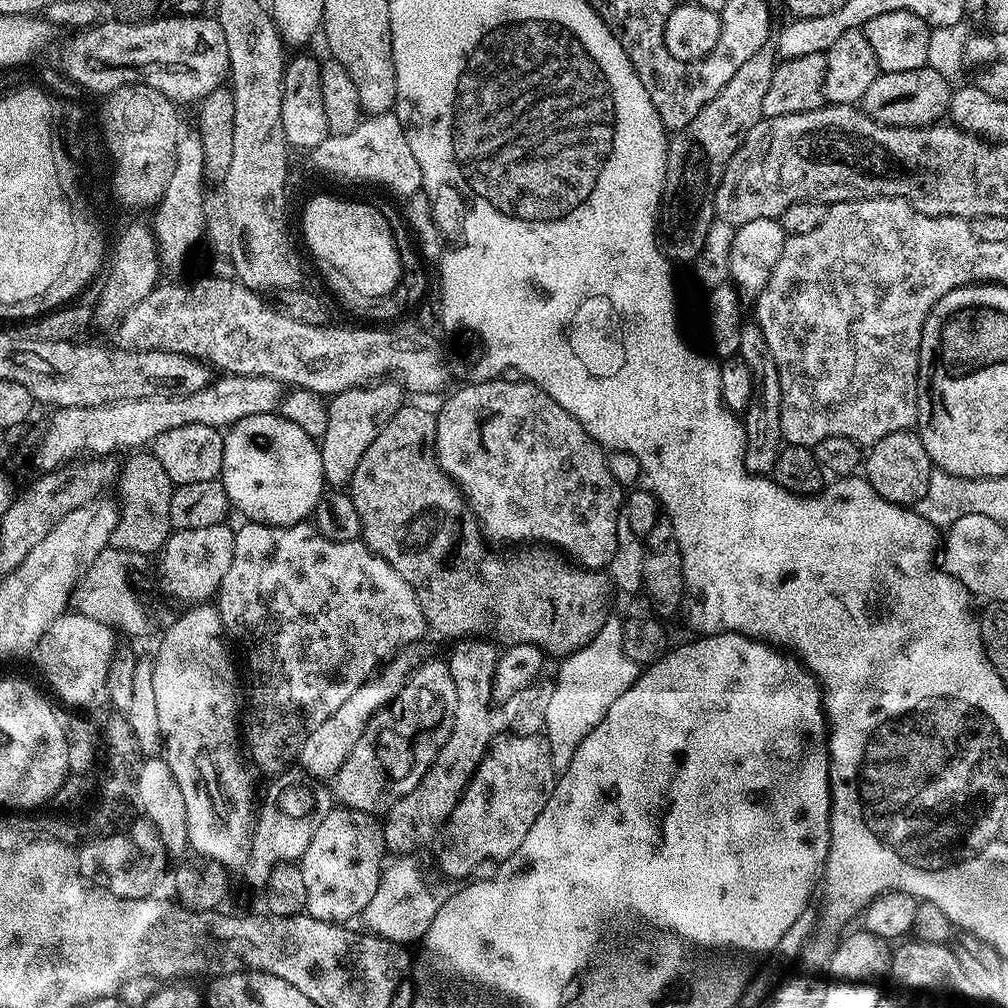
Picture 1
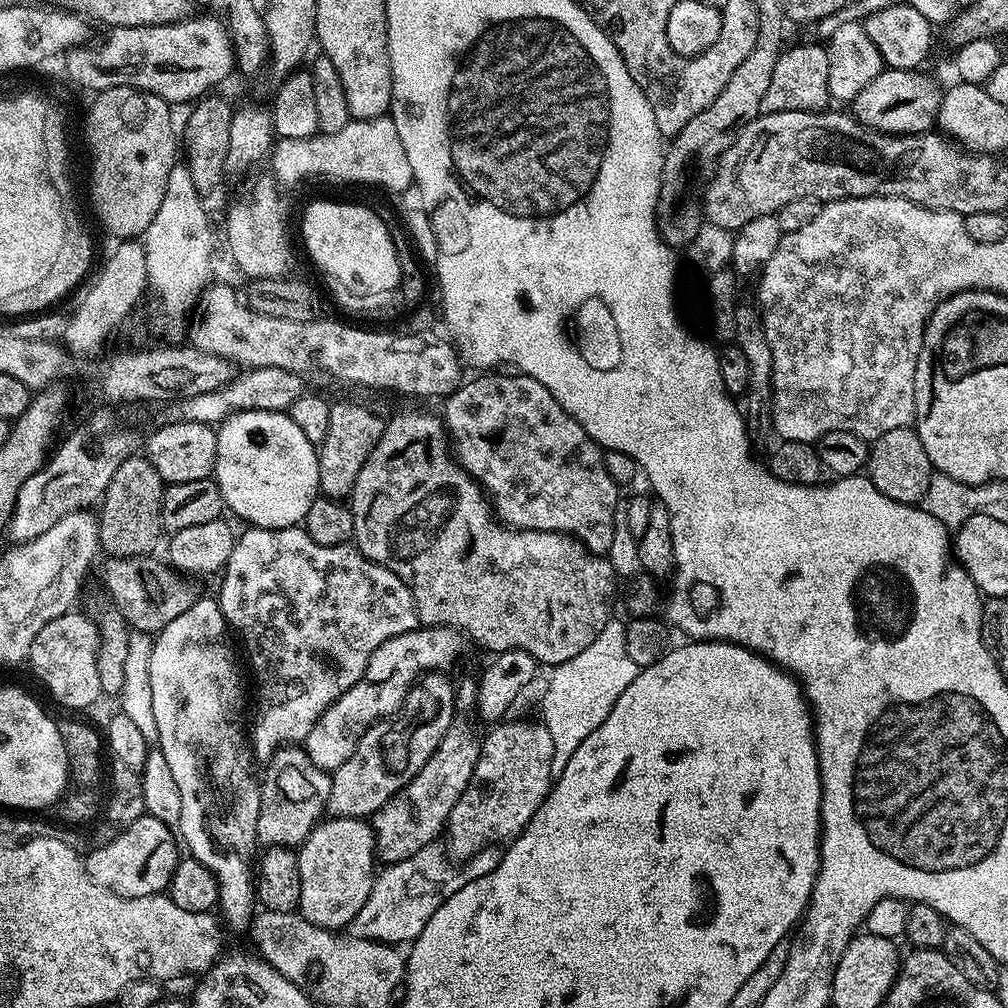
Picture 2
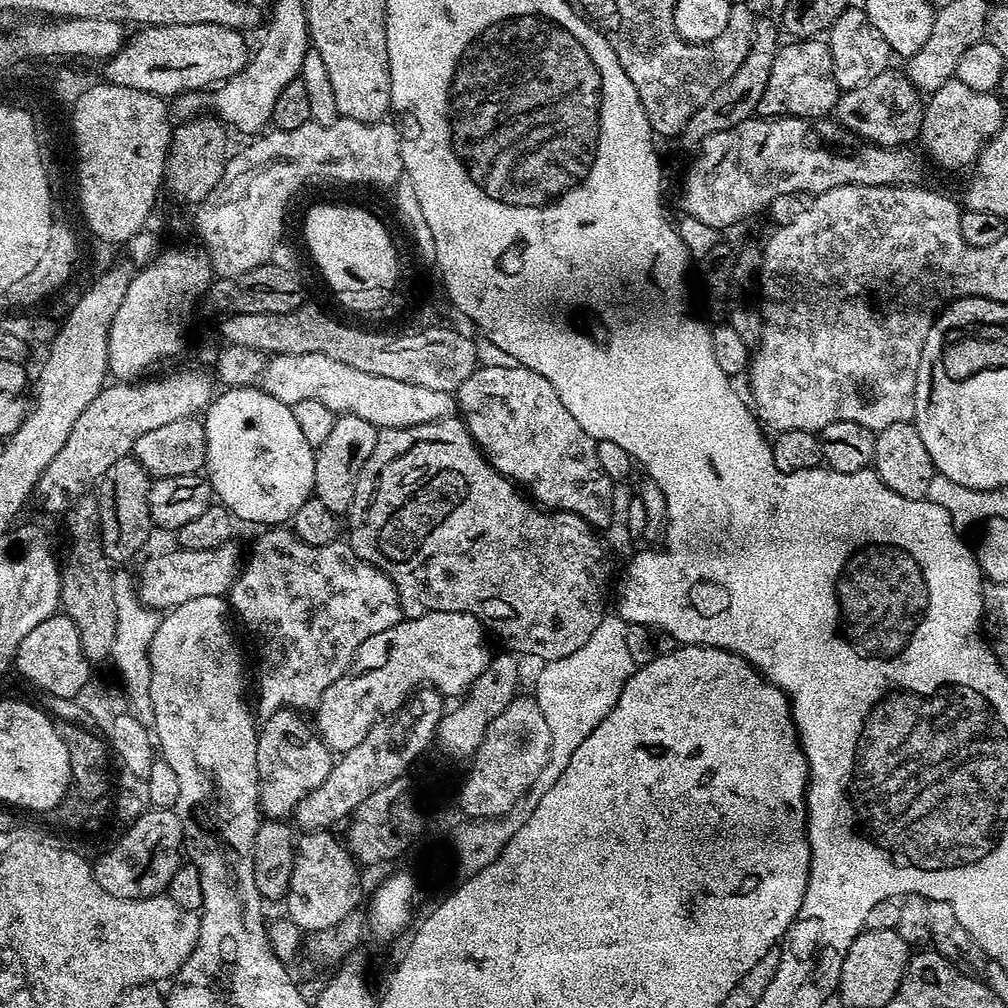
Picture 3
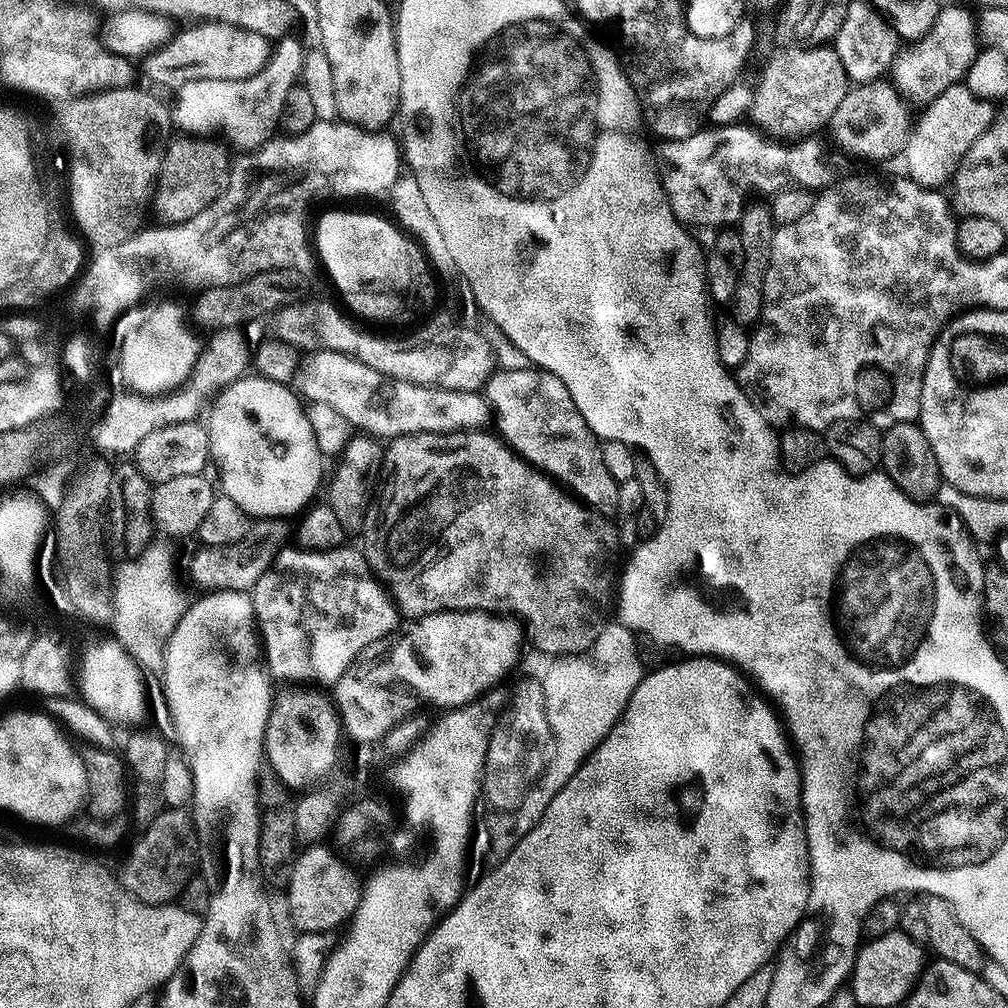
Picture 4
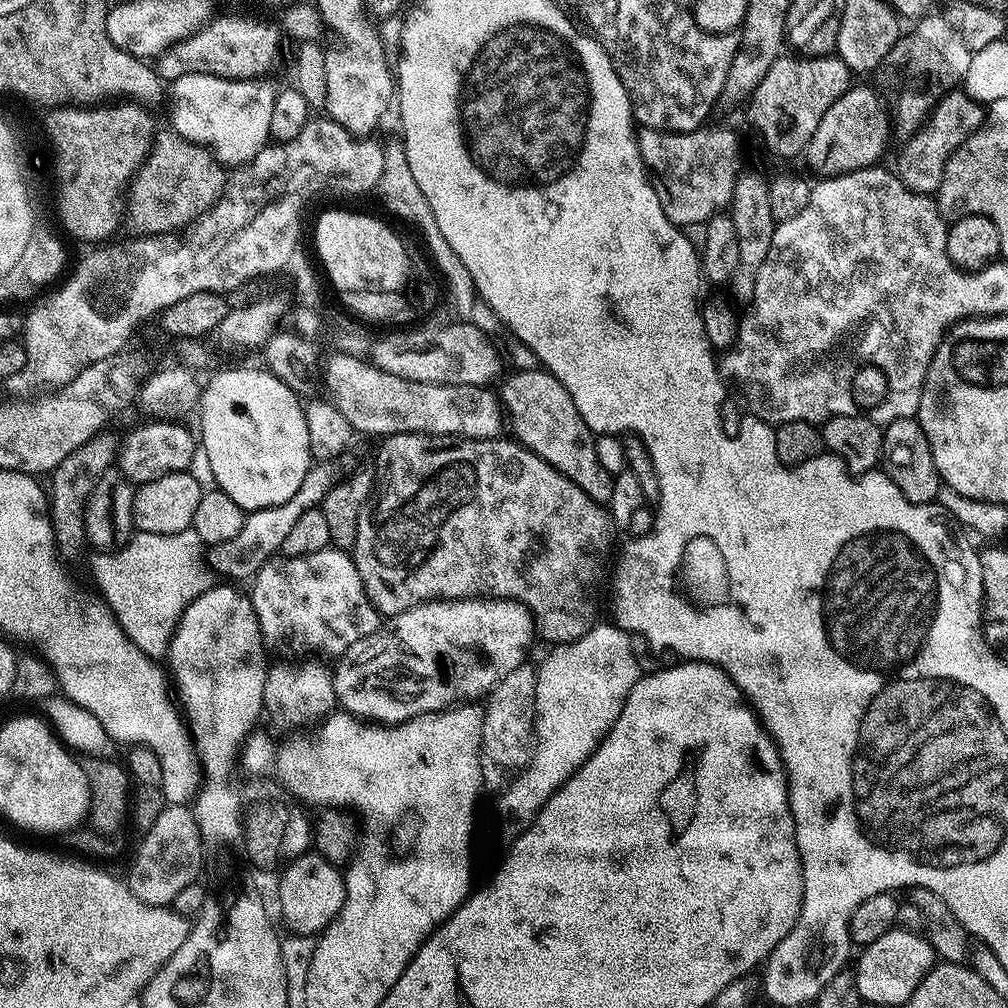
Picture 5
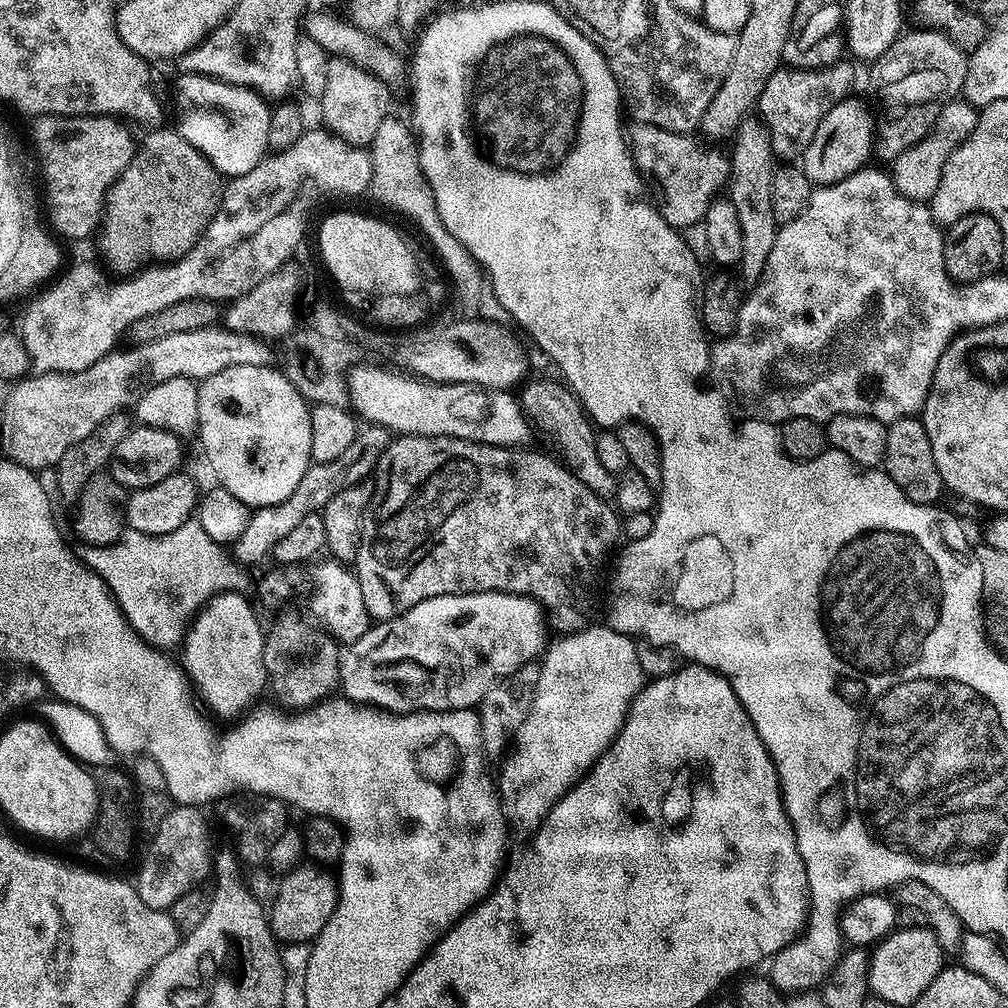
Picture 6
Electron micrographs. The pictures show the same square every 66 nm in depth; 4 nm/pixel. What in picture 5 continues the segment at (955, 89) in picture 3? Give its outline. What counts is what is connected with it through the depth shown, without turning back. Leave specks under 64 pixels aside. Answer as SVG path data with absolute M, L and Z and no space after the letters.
M963 90L947 92L924 121L923 128L914 133L903 145L900 161L894 165L900 181L911 190L921 194L934 194L940 188L946 162L978 131L986 115L985 105L970 98Z

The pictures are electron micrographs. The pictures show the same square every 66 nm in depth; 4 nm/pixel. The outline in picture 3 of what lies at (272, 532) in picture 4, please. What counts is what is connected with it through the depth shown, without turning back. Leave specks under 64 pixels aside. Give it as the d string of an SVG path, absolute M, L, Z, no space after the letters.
M235 543L220 544L217 548L202 548L197 550L180 550L177 556L164 556L160 565L153 572L144 576L140 584L139 595L143 603L157 610L164 604L164 588L168 588L169 605L184 604L187 600L203 596L227 597L236 587L236 581L242 573L242 560Z

